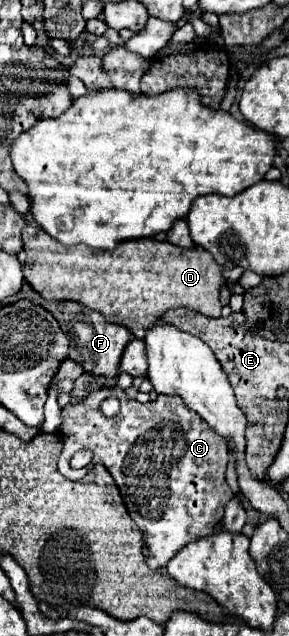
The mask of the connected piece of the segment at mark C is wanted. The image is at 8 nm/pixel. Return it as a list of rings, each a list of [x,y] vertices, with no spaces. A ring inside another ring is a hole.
[[[117,386],[105,392],[107,396],[115,396],[121,404],[119,414],[113,418],[99,414],[99,408],[89,408],[89,398],[63,408],[59,436],[65,448],[59,456],[57,470],[77,482],[89,468],[103,464],[113,476],[129,516],[143,534],[147,566],[159,572],[185,544],[211,536],[219,526],[223,508],[233,498],[225,480],[231,454],[223,438],[219,438],[199,414],[191,412],[179,396],[159,396],[155,402],[139,404],[127,398]],[[81,448],[89,448],[95,454],[93,462],[87,468],[73,470],[69,460]]]

